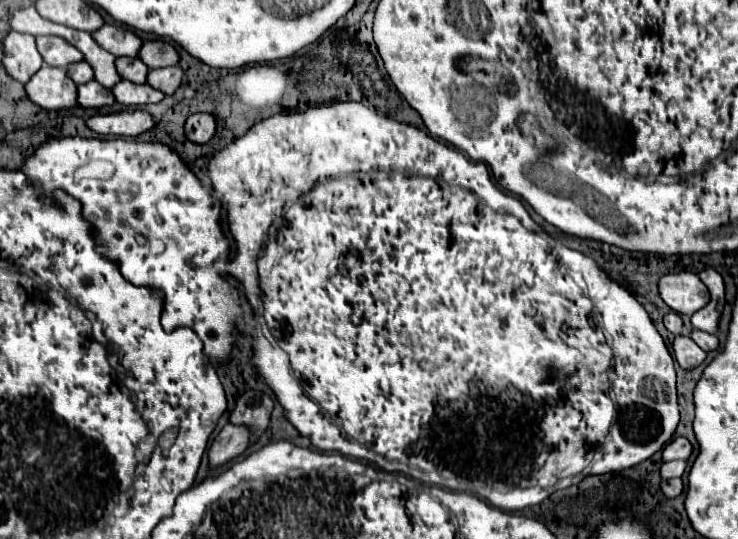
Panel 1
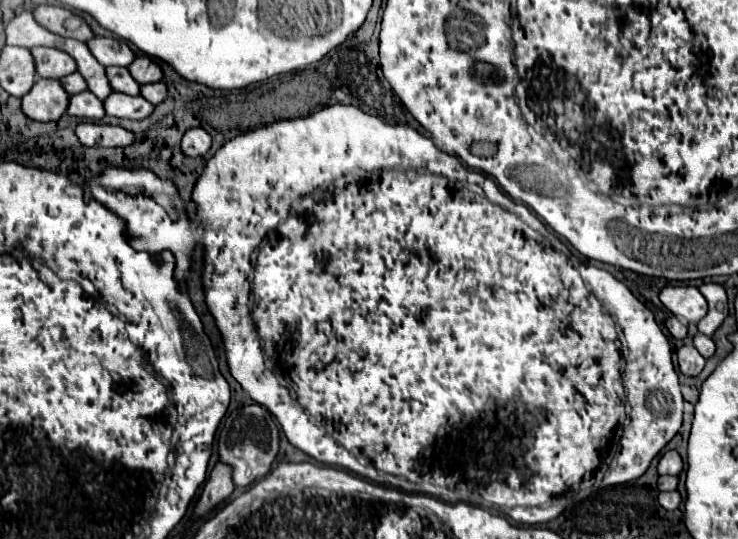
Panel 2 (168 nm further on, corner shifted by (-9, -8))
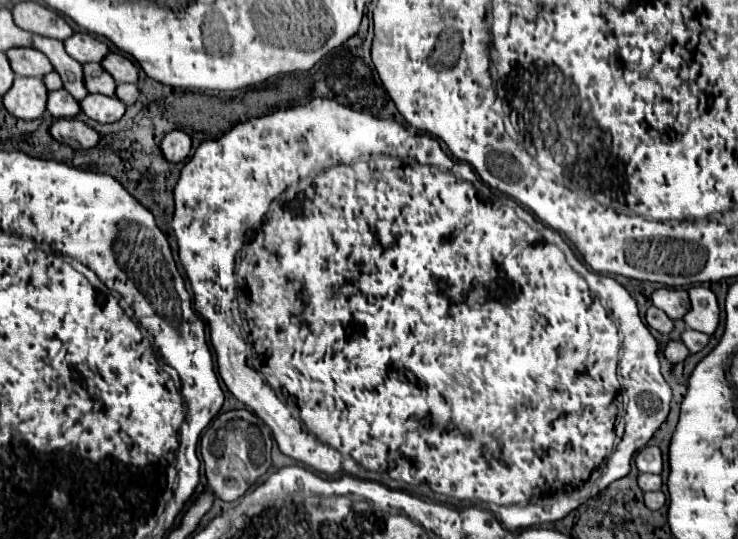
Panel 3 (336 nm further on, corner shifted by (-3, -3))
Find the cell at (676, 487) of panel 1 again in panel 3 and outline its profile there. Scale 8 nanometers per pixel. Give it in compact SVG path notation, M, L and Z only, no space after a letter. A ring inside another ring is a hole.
M646 492L646 494L644 494L644 502L646 502L646 506L648 506L650 510L658 510L658 508L664 506L666 494L664 494L664 492Z

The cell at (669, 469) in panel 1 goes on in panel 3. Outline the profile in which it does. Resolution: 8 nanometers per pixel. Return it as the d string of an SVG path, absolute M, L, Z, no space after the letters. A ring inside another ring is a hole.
M640 474L638 476L638 486L648 492L648 490L660 490L662 488L662 478L658 474Z

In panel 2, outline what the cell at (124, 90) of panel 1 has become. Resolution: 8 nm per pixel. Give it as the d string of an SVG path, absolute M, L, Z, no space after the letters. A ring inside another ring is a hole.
M110 93L104 101L104 111L118 119L146 119L152 113L152 105L144 97L128 97L124 93Z

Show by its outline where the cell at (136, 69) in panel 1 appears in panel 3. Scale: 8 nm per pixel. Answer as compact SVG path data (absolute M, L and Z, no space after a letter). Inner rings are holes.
M84 64L84 82L88 92L98 92L104 96L114 96L116 80L100 64Z

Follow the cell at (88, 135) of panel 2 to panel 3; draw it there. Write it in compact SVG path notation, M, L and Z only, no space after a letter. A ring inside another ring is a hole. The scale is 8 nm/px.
M76 118L56 120L50 126L50 134L54 140L58 140L62 144L70 144L72 148L92 148L102 138L94 128L90 128L88 124L84 124L82 120L76 120Z

